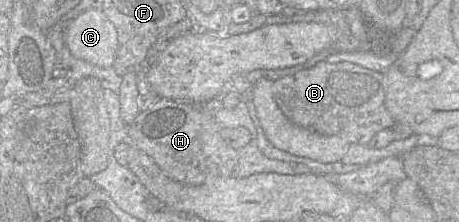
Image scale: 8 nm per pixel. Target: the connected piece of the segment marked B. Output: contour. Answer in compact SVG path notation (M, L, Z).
M321 61L309 69L273 82L274 98L284 115L294 124L322 135L337 135L350 144L367 144L384 129L392 129L396 122L386 109L384 75L350 62Z

